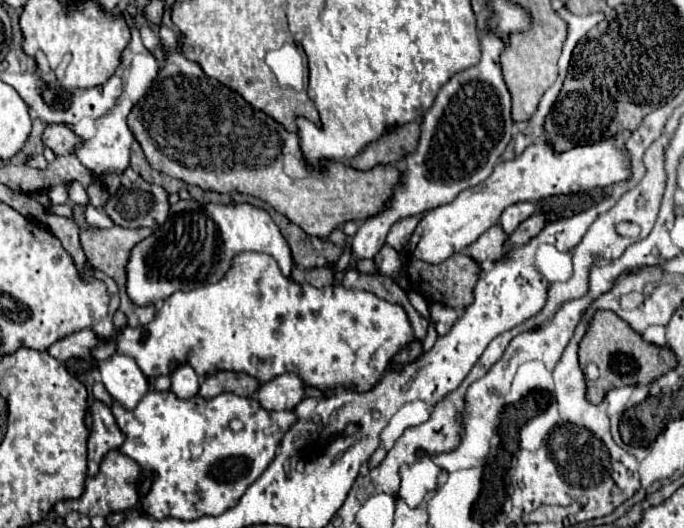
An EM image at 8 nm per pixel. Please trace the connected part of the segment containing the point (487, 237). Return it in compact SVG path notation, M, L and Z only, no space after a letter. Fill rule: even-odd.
M494 225L492 229L488 229L474 245L470 245L470 255L482 263L486 259L490 261L504 261L506 259L506 249L504 249L504 243L508 239L508 233L500 227L500 225Z

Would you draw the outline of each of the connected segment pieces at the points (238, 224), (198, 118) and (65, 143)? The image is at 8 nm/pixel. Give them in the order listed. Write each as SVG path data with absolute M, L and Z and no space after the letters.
M180 201L170 207L168 221L158 227L158 231L144 241L140 241L130 255L130 261L126 265L128 271L128 295L136 305L150 305L160 299L170 297L176 291L186 291L194 289L200 285L210 285L218 283L220 279L226 277L228 269L232 267L232 259L240 253L268 253L272 255L282 273L290 275L294 267L292 251L280 233L278 225L272 221L272 217L264 209L256 209L252 205L202 205L198 201Z
M160 27L160 39L168 53L166 65L160 69L144 99L128 115L128 125L134 137L138 139L140 147L144 149L148 163L156 171L182 179L188 185L196 185L204 191L238 191L242 195L254 195L264 203L270 203L278 213L286 215L296 225L300 225L308 235L322 239L328 237L342 223L374 217L376 213L382 213L388 207L394 193L394 185L402 183L402 171L398 167L378 165L368 171L358 171L346 165L344 161L336 161L326 163L326 173L310 169L300 153L296 133L286 131L278 121L254 109L236 91L228 89L216 79L206 77L198 63L188 61L176 49L176 35L172 29Z
M48 125L42 141L46 147L50 147L56 155L68 155L74 153L76 147L82 145L82 137L78 137L74 131L70 131L66 125Z

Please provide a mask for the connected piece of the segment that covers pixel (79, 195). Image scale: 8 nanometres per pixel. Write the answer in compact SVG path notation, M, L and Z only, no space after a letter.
M70 183L68 185L68 193L70 193L70 201L76 205L86 205L88 203L88 193L80 183Z

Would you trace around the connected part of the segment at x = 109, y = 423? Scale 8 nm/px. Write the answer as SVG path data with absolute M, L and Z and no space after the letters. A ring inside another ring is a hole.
M94 401L92 407L90 407L90 413L92 413L92 433L90 433L90 439L88 439L88 475L90 477L96 477L98 471L100 471L100 463L102 459L110 453L110 451L116 451L120 449L120 445L124 443L124 433L118 429L116 421L114 421L114 415L110 411L110 407L102 401Z

